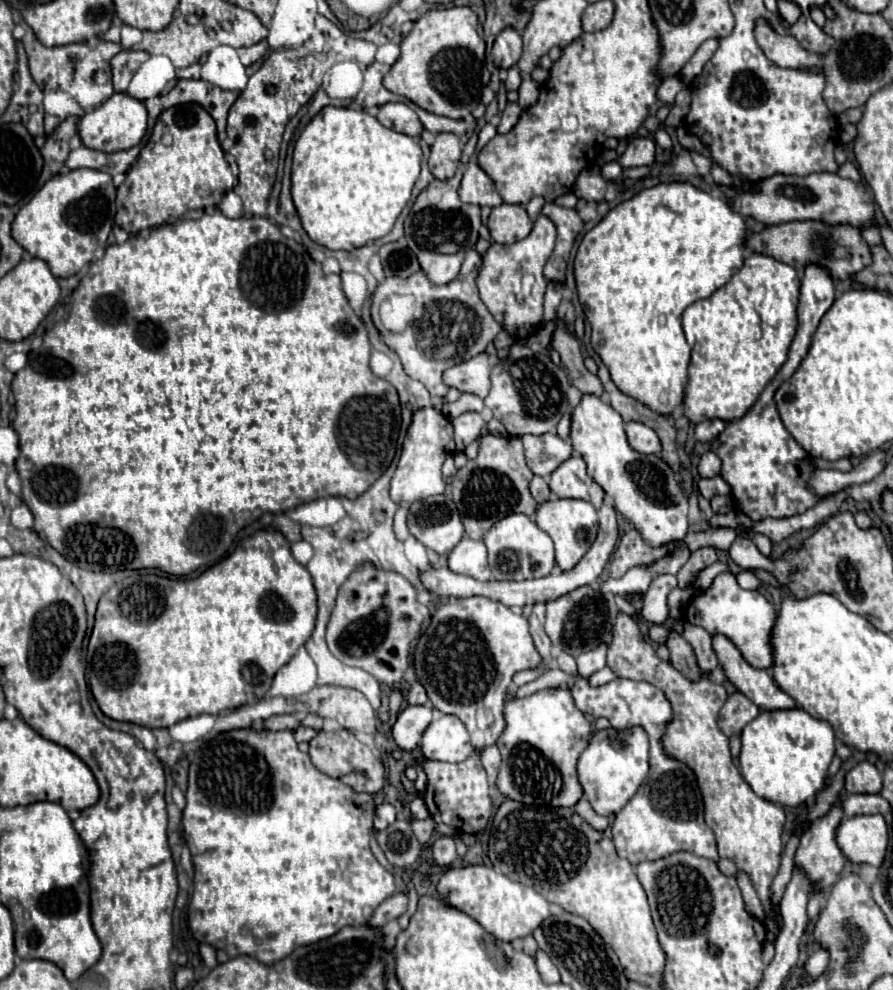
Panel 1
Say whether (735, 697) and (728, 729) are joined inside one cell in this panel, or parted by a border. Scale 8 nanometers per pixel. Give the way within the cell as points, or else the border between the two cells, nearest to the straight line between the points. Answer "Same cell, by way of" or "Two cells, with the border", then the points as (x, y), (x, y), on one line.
Same cell, by way of (729, 715)

